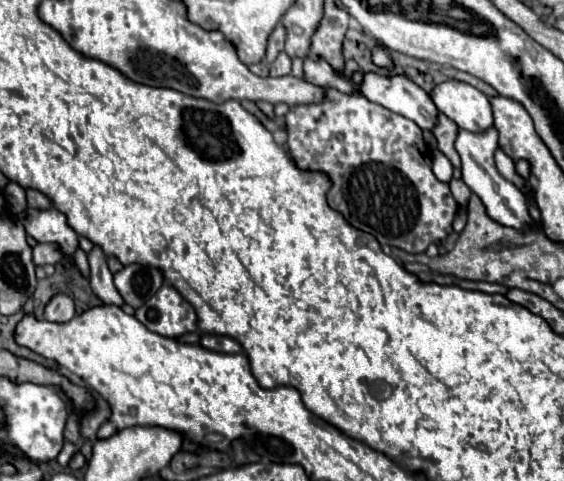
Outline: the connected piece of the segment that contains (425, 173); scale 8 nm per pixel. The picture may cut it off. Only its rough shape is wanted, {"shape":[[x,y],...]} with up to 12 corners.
{"shape":[[326,86],[288,154],[380,246],[422,254],[458,210],[416,122]]}

